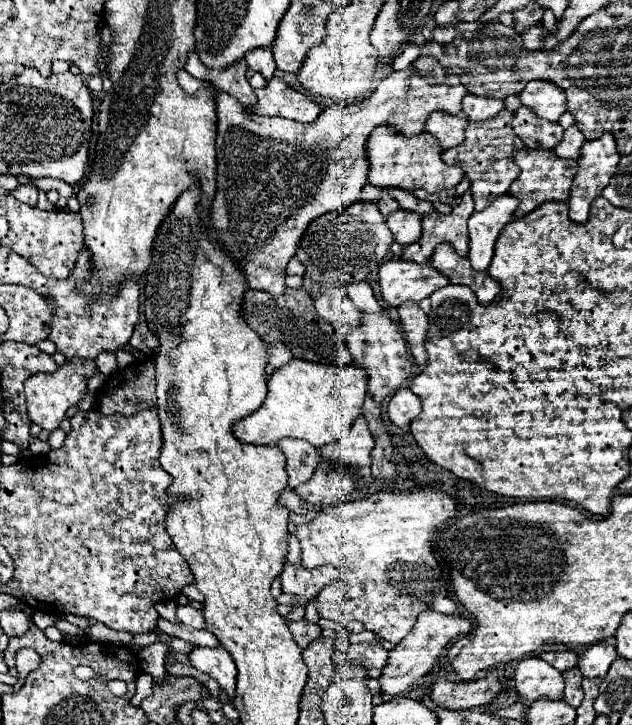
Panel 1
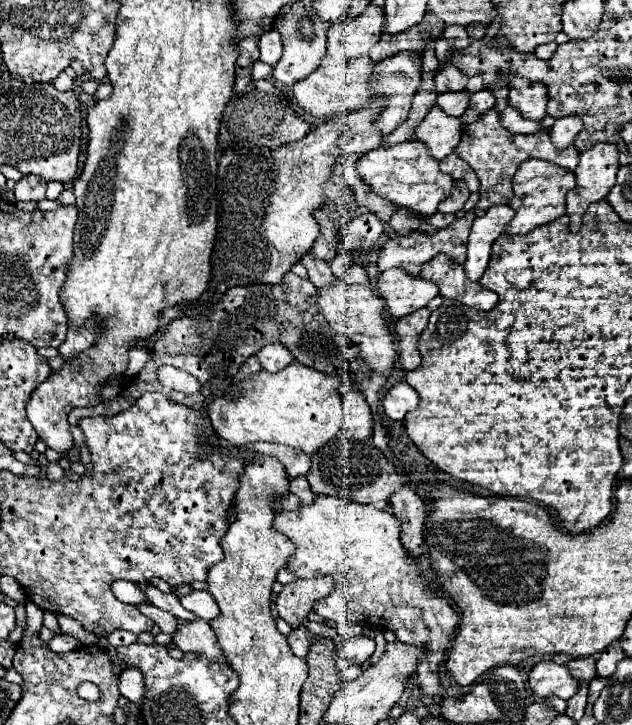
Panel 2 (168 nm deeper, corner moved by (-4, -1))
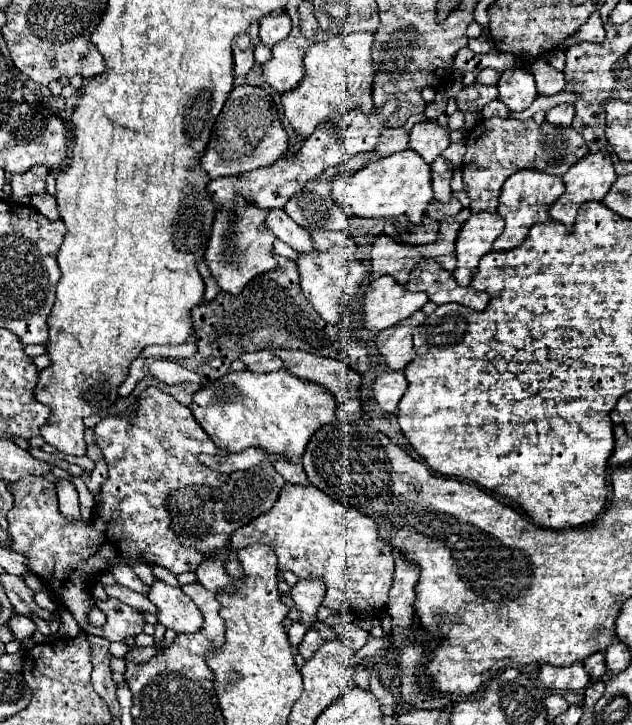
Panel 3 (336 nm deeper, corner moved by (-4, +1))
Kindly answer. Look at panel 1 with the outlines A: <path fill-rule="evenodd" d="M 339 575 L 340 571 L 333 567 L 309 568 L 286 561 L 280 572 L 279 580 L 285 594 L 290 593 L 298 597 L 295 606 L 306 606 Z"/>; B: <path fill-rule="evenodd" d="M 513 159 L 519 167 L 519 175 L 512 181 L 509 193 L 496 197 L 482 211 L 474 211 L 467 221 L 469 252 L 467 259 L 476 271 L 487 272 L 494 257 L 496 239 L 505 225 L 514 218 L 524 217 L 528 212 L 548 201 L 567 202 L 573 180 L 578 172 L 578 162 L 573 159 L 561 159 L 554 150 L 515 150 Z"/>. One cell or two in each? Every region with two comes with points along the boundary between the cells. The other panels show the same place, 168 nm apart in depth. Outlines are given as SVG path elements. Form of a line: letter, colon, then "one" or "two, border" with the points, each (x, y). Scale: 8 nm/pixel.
A: one
B: two, border (509, 193), (513, 194), (520, 201), (514, 211), (515, 217)

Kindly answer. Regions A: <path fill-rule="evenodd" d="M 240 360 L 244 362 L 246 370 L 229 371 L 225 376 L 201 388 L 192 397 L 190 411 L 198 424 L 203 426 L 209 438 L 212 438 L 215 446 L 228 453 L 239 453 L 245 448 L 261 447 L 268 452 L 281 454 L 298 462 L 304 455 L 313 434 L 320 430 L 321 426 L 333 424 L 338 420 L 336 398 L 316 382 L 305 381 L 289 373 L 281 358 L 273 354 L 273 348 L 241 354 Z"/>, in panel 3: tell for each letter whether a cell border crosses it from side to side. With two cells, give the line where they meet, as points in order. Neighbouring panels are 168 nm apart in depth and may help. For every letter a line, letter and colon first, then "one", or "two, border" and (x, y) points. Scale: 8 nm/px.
A: two, border (284, 367), (265, 372), (246, 369)

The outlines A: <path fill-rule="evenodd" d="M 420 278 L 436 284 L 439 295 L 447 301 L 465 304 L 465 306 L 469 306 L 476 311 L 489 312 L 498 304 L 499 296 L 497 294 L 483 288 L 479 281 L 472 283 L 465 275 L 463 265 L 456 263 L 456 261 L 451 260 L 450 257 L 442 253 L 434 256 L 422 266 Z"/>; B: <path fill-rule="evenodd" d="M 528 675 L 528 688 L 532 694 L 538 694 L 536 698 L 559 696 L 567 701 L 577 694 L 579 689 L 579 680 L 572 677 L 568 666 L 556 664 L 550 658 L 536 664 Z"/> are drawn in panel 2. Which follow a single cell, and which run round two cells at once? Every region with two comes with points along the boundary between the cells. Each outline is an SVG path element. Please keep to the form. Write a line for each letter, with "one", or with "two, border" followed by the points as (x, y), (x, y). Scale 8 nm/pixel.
A: one
B: one

